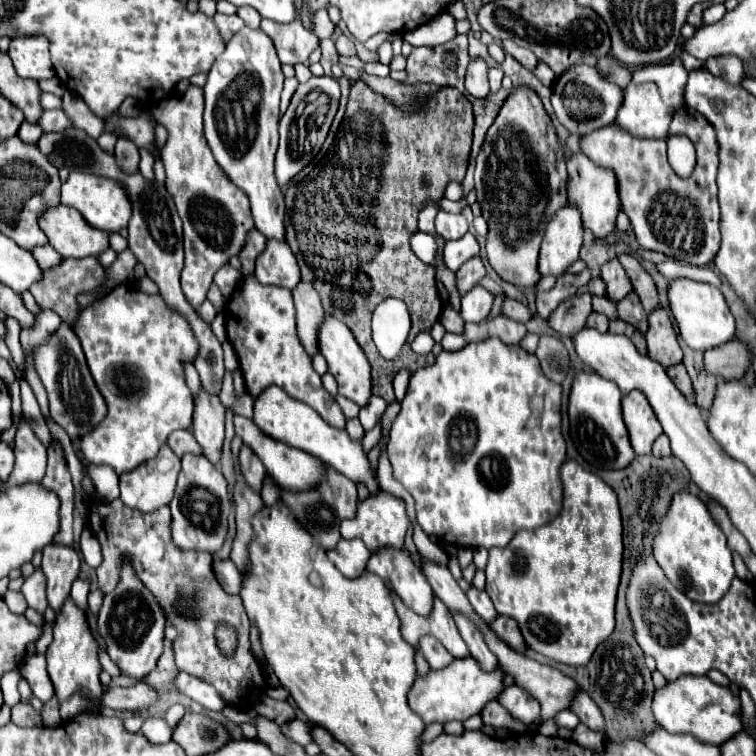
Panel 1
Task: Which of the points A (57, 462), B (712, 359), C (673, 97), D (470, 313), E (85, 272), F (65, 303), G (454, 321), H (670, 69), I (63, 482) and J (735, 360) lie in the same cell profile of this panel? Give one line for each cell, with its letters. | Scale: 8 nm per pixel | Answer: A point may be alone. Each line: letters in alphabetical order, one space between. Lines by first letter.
A I
B J
C H
D
E F
G

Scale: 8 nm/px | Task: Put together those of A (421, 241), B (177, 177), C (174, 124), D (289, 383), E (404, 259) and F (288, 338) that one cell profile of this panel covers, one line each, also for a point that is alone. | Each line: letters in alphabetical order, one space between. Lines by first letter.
A
B C
D F
E

